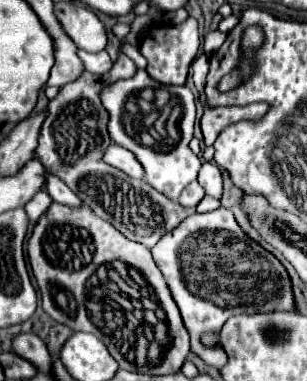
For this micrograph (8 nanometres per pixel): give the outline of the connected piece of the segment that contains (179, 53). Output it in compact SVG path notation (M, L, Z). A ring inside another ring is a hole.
M187 18L181 24L151 24L147 30L143 42L141 42L141 54L147 58L149 66L147 72L153 80L163 82L165 86L183 86L189 74L189 66L197 56L199 50L199 32L197 32L197 20Z

